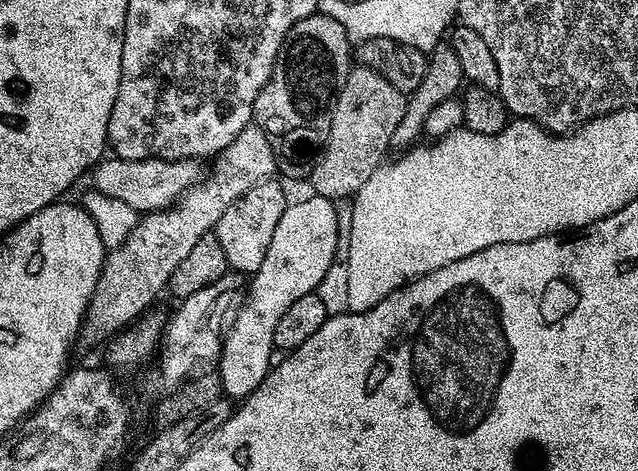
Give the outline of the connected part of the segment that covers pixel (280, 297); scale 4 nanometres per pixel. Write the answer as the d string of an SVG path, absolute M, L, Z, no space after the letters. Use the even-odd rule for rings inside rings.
M308 194L297 204L296 201L289 203L282 218L278 218L274 238L270 238L270 250L266 250L262 266L251 273L250 283L239 305L240 313L238 308L231 317L220 345L218 375L225 397L243 401L264 381L268 371L274 367L274 326L278 326L282 314L286 314L294 301L302 298L302 294L316 292L319 284L327 278L336 260L336 247L342 244L342 220L340 224L336 208L337 205L325 196Z

